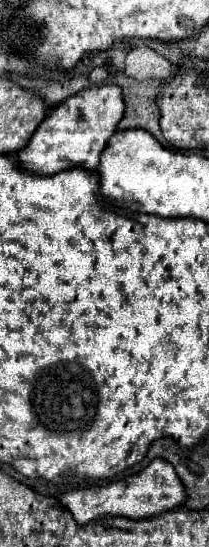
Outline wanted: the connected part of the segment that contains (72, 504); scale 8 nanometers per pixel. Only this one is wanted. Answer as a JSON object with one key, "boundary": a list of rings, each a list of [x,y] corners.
{"boundary":[[[153,459],[141,473],[101,485],[101,487],[89,487],[89,489],[75,489],[61,495],[61,503],[71,511],[75,521],[79,525],[85,525],[93,519],[111,515],[111,517],[125,517],[125,519],[151,519],[159,517],[167,511],[173,511],[181,507],[187,501],[187,491],[177,477],[171,463],[165,459]]]}

